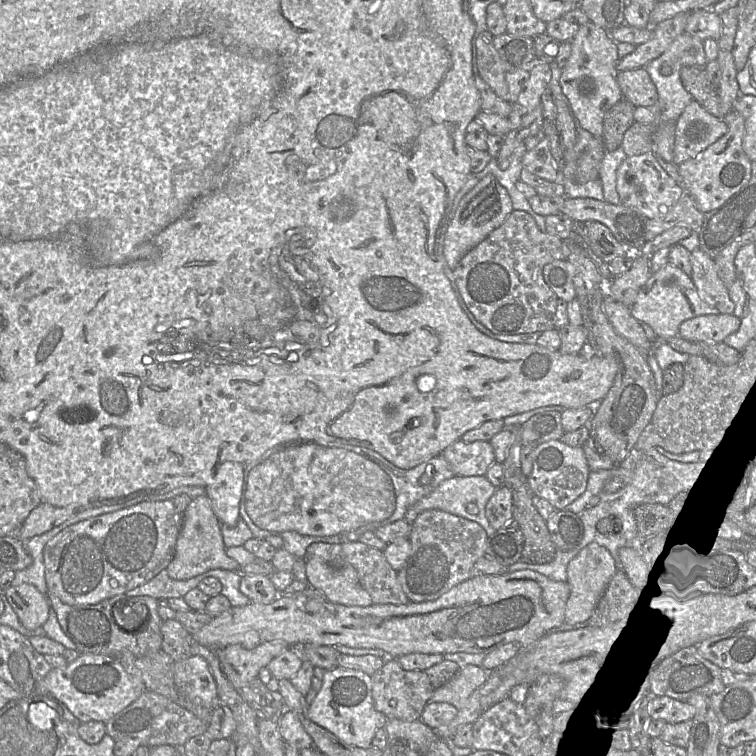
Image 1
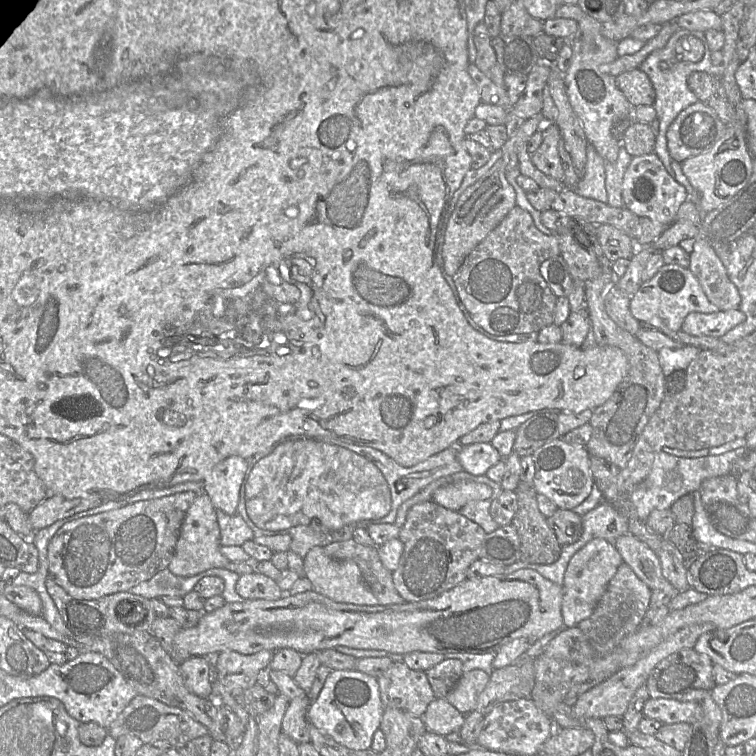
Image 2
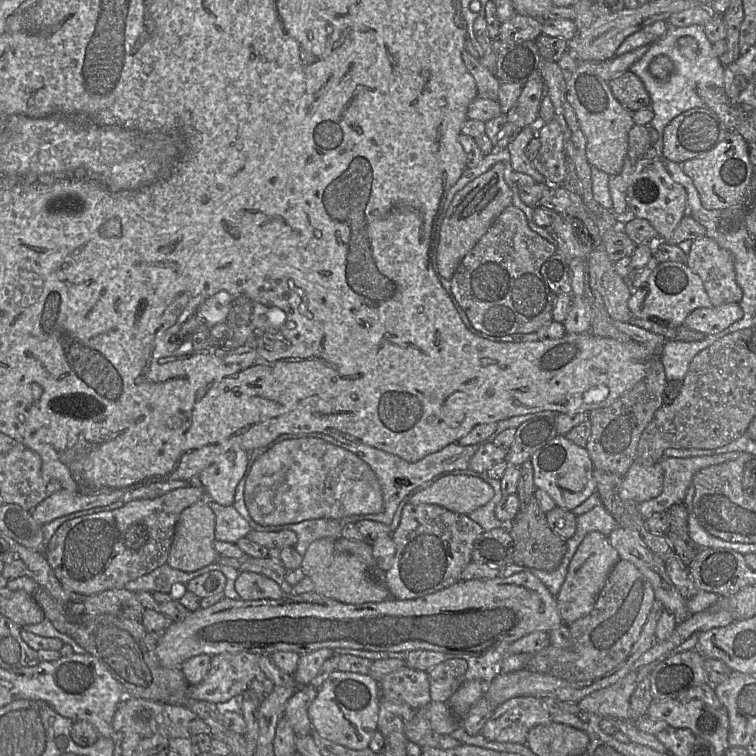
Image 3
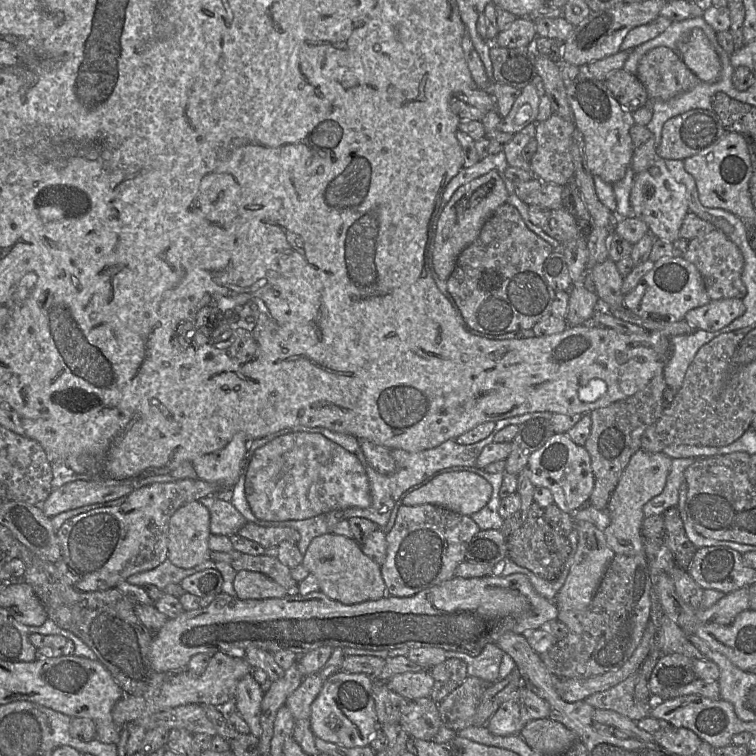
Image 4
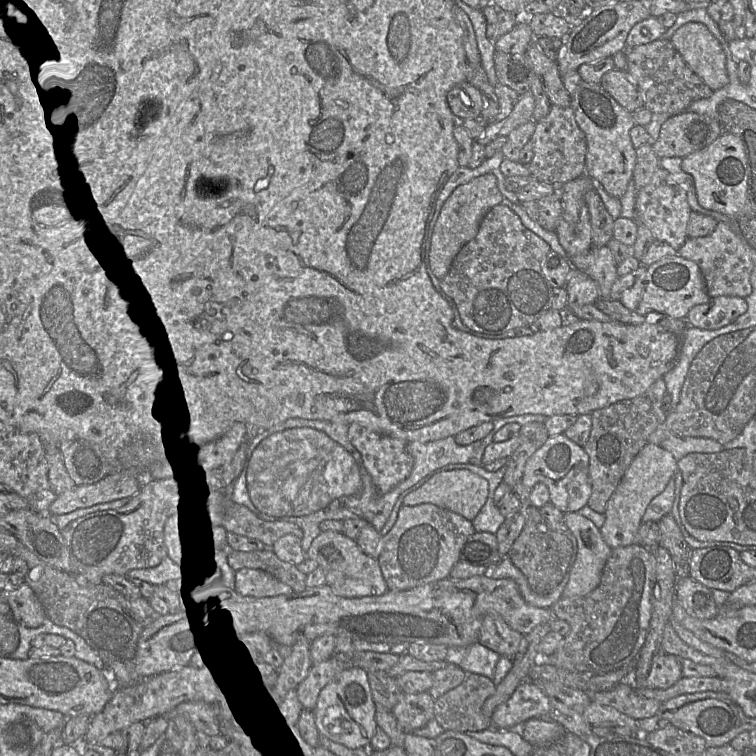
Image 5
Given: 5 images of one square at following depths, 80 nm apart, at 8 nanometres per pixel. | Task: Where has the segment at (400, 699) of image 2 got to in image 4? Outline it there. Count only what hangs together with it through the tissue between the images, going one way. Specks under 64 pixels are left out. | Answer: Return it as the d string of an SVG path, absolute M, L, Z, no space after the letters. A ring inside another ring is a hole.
M429 671L396 674L386 682L387 687L408 701L430 698L434 679Z

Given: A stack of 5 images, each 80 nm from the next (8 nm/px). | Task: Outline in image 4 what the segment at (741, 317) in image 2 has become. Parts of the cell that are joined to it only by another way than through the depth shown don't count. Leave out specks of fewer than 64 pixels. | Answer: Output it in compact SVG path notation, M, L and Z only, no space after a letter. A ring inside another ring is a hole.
M742 299L710 300L707 304L689 310L683 318L691 327L715 332L730 324L745 312Z

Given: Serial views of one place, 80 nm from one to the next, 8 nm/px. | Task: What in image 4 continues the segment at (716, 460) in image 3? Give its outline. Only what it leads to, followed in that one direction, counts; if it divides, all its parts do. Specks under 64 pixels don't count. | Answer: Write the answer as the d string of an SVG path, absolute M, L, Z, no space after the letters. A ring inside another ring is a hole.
M696 458L672 459L671 469L664 490L643 507L645 518L653 515L663 515L669 508L677 506L679 489L684 480L684 472L695 460Z

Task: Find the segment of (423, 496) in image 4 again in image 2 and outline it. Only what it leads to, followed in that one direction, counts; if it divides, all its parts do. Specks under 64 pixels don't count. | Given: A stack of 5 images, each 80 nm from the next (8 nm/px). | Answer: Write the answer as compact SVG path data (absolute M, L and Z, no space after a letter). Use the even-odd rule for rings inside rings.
M458 481L439 487L433 494L432 502L447 509L459 511L470 501L480 501L492 496L490 486L474 481Z

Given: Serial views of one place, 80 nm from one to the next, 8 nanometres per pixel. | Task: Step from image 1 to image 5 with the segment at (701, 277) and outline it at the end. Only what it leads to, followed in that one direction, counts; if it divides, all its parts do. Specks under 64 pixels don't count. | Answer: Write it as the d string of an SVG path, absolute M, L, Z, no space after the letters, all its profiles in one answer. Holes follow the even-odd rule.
M719 221L710 235L687 238L678 250L678 255L699 266L706 291L711 298L716 296L745 298L752 292L750 276L753 271L753 262L747 250L747 244L743 236L737 235L728 223Z

